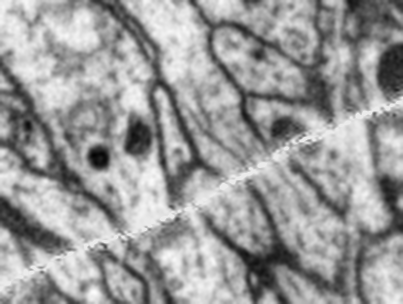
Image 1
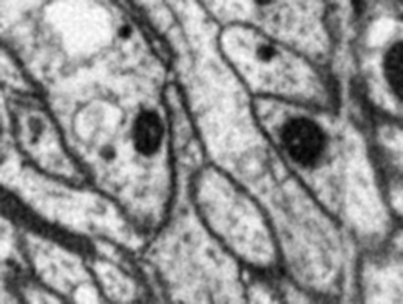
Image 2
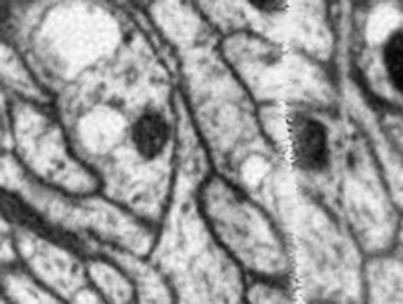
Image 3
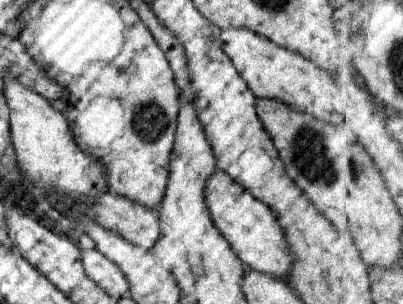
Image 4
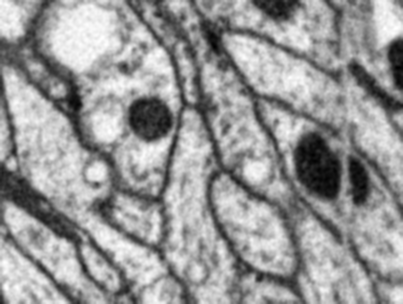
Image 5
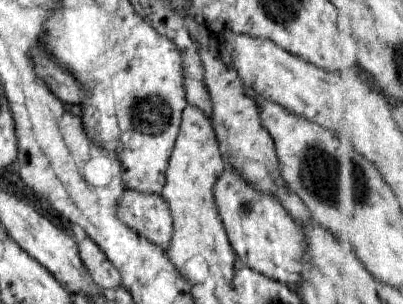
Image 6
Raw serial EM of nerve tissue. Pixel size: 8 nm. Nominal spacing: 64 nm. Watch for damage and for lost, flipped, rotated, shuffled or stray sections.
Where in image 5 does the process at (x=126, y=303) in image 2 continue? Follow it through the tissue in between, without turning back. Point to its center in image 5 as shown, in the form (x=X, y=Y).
(x=102, y=272)

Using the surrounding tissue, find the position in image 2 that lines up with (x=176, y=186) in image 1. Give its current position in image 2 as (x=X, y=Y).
(x=182, y=182)

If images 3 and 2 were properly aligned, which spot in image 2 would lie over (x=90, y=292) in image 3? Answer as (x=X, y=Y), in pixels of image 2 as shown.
(x=89, y=286)

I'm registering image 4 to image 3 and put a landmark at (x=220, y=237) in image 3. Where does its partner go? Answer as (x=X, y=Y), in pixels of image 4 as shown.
(x=219, y=231)

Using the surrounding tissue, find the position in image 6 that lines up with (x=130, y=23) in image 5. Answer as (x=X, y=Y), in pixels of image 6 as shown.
(x=130, y=23)

